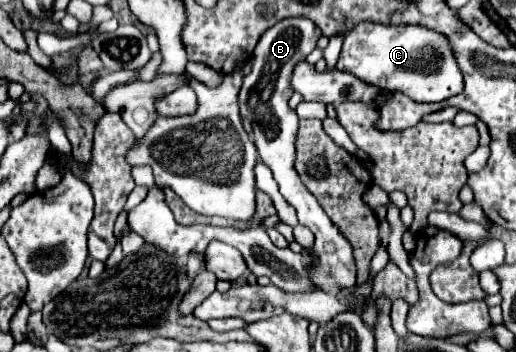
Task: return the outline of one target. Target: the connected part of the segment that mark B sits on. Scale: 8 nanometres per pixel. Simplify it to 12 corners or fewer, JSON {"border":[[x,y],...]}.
{"border":[[284,18],[240,90],[260,160],[316,236],[312,280],[356,286],[350,244],[296,174],[292,70],[322,36]]}

